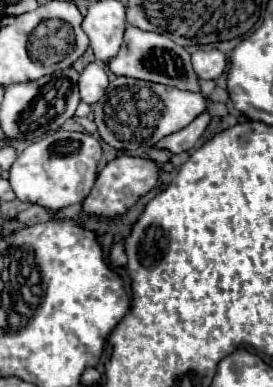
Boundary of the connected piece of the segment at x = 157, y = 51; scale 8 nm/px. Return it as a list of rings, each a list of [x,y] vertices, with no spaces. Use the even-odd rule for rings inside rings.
[[[129,24],[125,28],[125,34],[123,34],[121,50],[117,52],[117,56],[109,58],[105,64],[115,76],[139,78],[139,80],[147,80],[147,82],[159,82],[159,84],[167,84],[167,86],[199,92],[199,80],[197,80],[197,76],[195,76],[195,72],[191,68],[189,52],[183,46],[175,44],[165,34],[145,32],[145,30],[139,30],[139,28]]]

